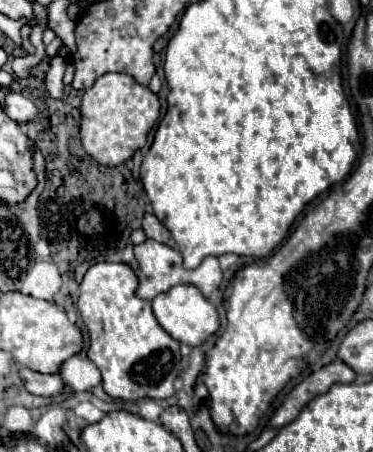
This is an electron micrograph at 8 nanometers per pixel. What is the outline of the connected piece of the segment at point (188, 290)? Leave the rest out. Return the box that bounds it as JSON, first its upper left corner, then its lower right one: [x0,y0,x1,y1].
[152,285,220,345]

